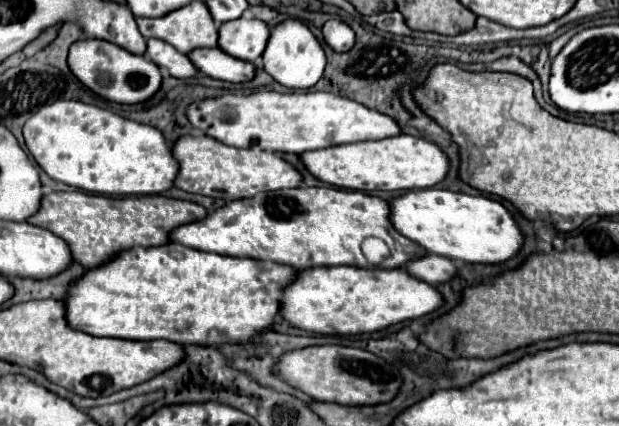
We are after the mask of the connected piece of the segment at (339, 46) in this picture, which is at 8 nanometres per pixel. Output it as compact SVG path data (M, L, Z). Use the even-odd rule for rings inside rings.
M328 20L322 26L322 34L326 44L336 52L348 52L354 46L354 32L340 20Z

